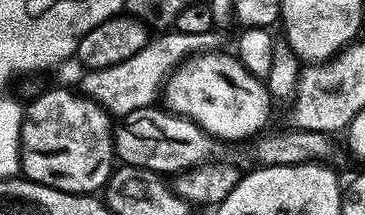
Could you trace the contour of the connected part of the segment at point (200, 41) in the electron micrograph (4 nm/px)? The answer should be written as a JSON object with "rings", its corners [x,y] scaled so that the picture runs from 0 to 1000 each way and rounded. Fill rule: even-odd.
{"rings":[[[449,144],[419,167],[378,237],[378,256],[356,256],[356,274],[334,274],[334,293],[312,293],[301,312],[279,312],[233,335],[227,447],[263,474],[288,526],[318,553],[337,553],[419,484],[416,470],[441,437],[444,400],[471,326],[499,284],[540,247],[567,247],[605,223],[600,149],[584,144],[553,163],[510,163],[479,144]]]}

